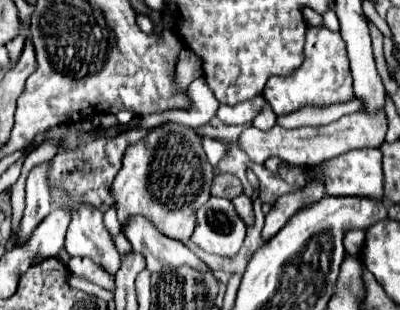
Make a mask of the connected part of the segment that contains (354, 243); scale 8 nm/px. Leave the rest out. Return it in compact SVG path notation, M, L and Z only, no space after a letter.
M349 231L345 237L345 249L349 255L359 255L361 253L361 245L363 245L363 231Z

